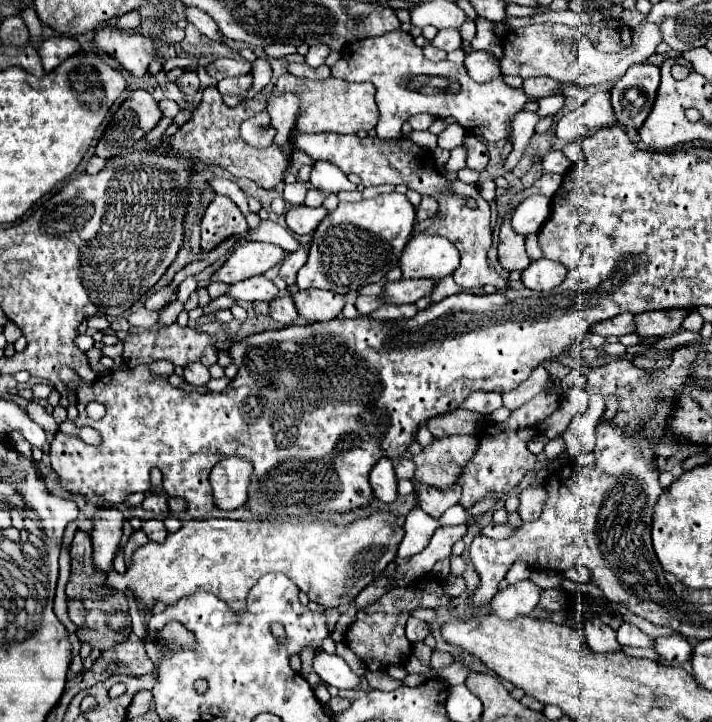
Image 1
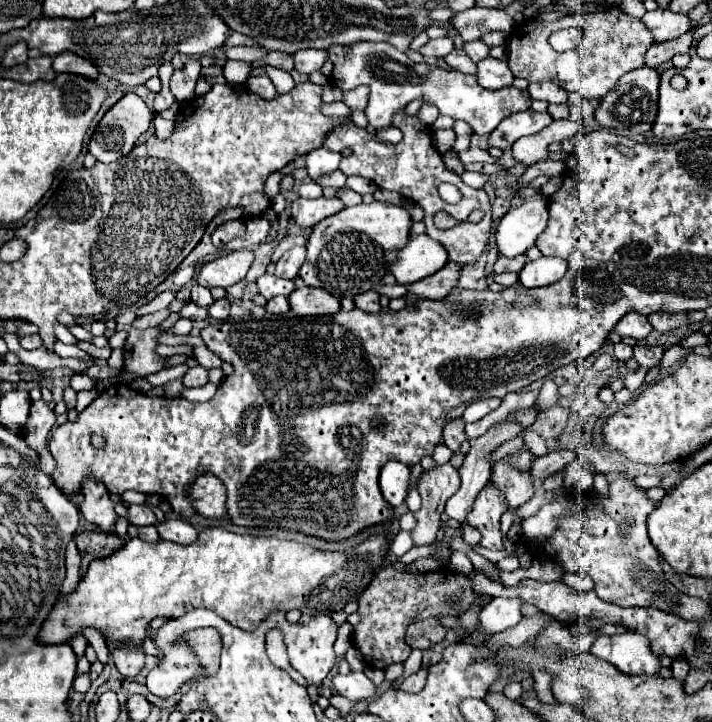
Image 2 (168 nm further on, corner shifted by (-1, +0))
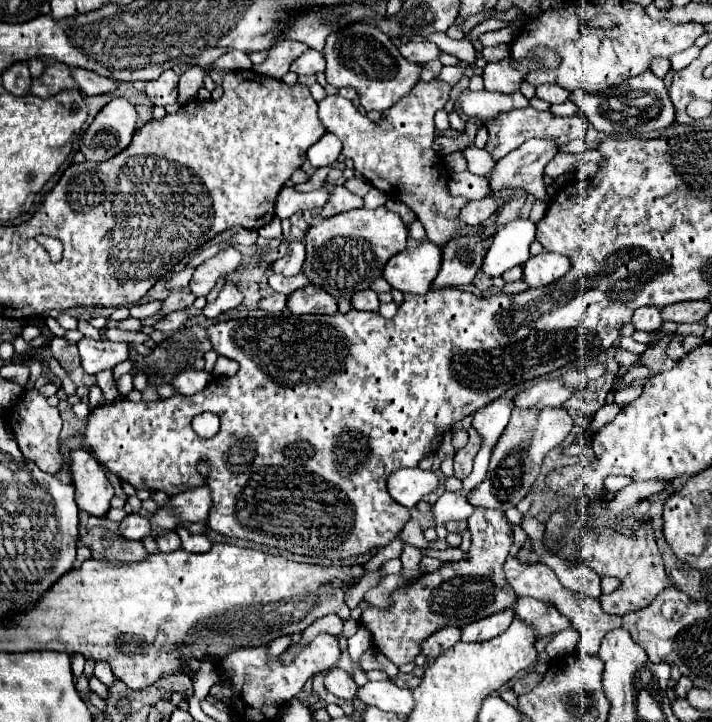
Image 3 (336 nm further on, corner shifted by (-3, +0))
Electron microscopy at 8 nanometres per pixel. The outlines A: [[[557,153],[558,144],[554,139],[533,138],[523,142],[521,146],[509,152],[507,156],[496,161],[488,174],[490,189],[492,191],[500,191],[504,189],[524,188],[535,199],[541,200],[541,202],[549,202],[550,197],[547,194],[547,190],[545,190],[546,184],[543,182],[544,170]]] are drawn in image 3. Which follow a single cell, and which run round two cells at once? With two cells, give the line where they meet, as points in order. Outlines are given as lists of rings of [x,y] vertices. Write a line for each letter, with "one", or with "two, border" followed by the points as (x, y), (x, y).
A: one

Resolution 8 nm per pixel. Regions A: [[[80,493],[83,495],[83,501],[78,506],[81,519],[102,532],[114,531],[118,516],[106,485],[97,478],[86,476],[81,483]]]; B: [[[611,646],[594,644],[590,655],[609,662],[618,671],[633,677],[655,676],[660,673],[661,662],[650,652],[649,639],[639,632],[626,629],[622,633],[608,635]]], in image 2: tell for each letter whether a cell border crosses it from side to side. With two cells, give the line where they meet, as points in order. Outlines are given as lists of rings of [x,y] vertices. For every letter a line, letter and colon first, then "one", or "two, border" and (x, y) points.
A: one
B: one

